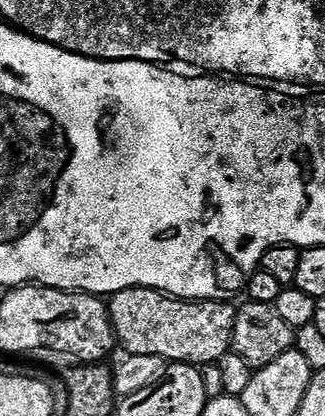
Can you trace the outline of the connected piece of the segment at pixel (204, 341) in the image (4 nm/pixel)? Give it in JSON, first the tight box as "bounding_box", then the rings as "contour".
{"bounding_box":[109,287,234,364],"contour":[[[130,287],[110,296],[109,310],[116,340],[126,354],[155,354],[173,363],[218,364],[232,350],[234,306],[213,299],[177,299],[151,287]]]}

